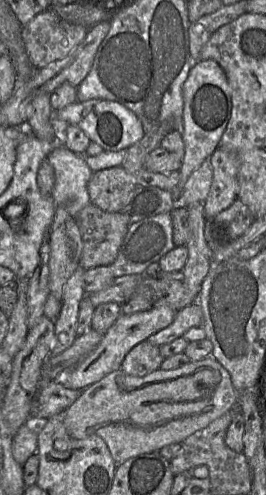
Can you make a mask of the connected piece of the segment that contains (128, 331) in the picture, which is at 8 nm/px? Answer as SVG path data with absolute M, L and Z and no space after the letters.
M168 306L154 307L132 314L121 313L115 323L103 334L101 342L91 353L75 367L62 374L62 377L53 380L60 381L72 390L82 391L106 375L120 370L127 353L138 343L147 340L151 335L169 326L173 322L176 313Z

